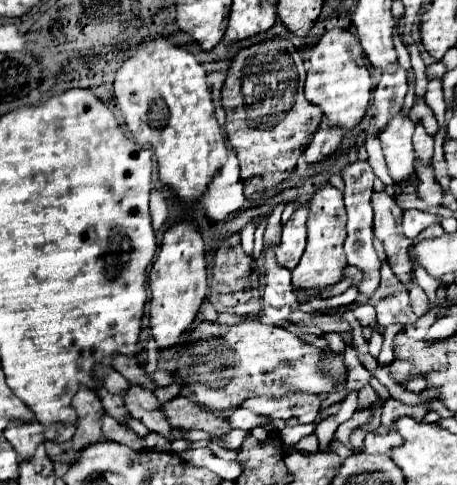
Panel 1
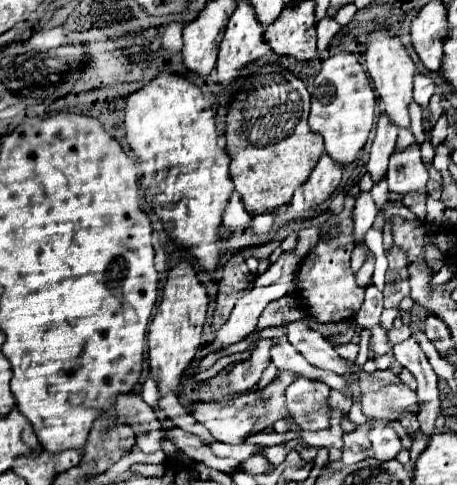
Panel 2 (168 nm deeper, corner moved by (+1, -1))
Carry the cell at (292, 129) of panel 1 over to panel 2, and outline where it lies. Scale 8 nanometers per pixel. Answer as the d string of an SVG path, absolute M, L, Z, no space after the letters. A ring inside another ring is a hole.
M304 110L302 118L294 126L292 134L276 144L268 144L262 148L250 146L250 144L248 146L244 144L242 148L234 148L232 144L228 144L228 152L232 158L230 176L232 176L232 182L236 186L240 200L244 200L244 208L250 216L272 212L284 204L290 204L294 190L306 182L306 176L310 176L314 164L318 164L318 156L324 154L322 136L314 134L308 128L306 120L308 120L308 112Z

